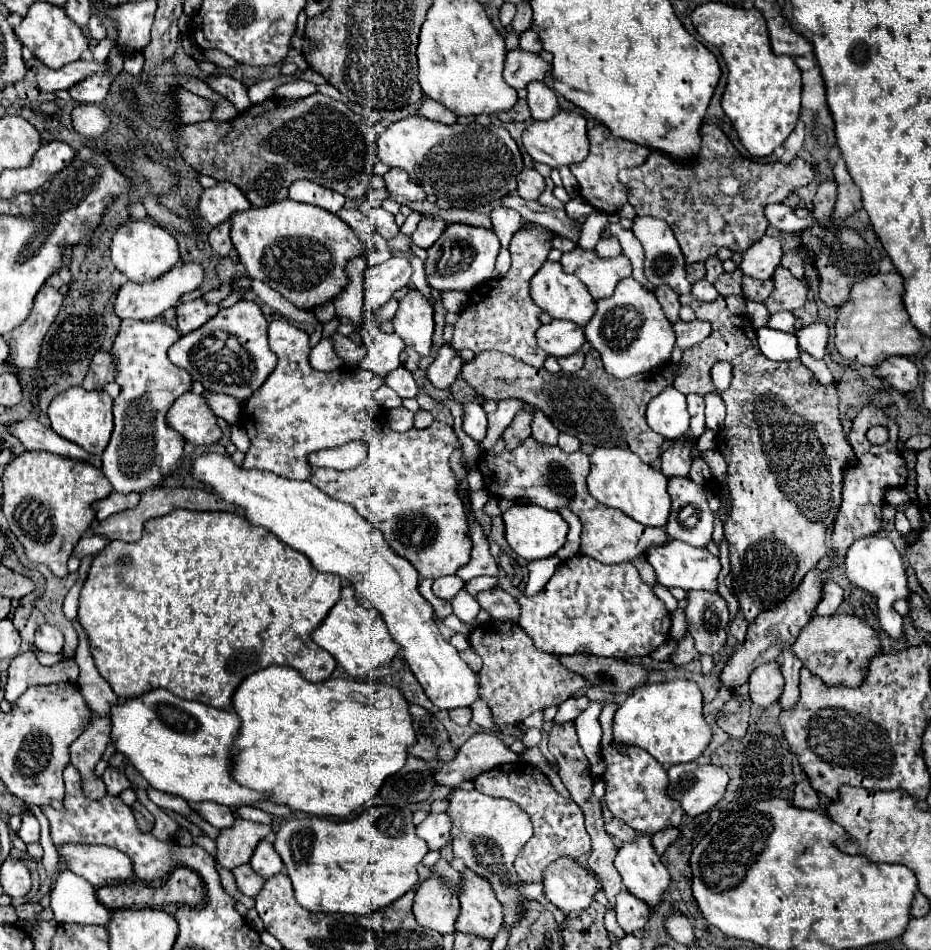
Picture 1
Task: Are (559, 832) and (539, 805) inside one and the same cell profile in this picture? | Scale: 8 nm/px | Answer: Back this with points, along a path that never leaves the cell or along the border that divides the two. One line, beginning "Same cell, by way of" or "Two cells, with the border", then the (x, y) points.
Same cell, by way of (551, 818), (552, 802)

